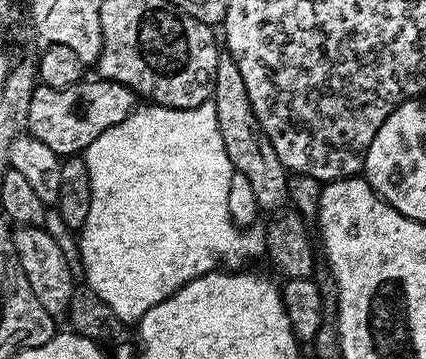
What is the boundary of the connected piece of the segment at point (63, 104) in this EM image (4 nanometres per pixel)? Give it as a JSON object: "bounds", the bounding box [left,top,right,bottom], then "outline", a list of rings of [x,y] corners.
{"bounds":[26,78,137,158],"outline":[[[84,78],[64,88],[39,86],[33,94],[26,131],[45,142],[45,146],[49,146],[49,150],[61,158],[82,153],[97,138],[101,138],[105,130],[117,126],[117,122],[125,122],[125,118],[137,107],[135,93],[124,84],[102,78],[94,79]]]}

